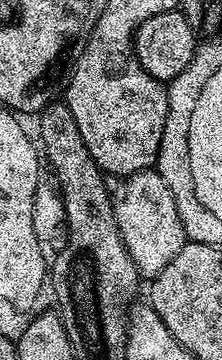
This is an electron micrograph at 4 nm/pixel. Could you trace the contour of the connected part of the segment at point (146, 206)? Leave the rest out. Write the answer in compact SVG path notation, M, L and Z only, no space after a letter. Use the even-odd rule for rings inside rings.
M156 170L136 172L123 181L124 193L115 201L116 222L126 250L141 277L154 278L166 270L170 258L182 250L186 242L182 218L174 202L170 187Z

